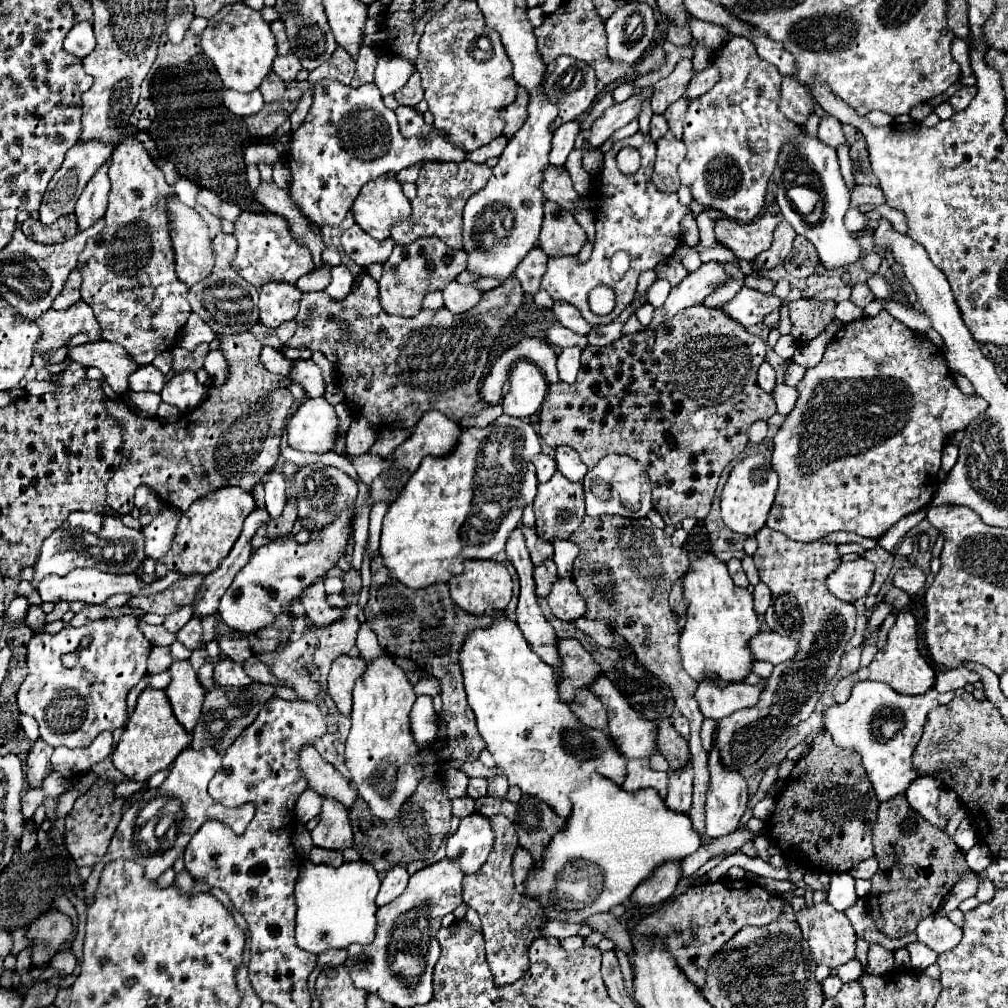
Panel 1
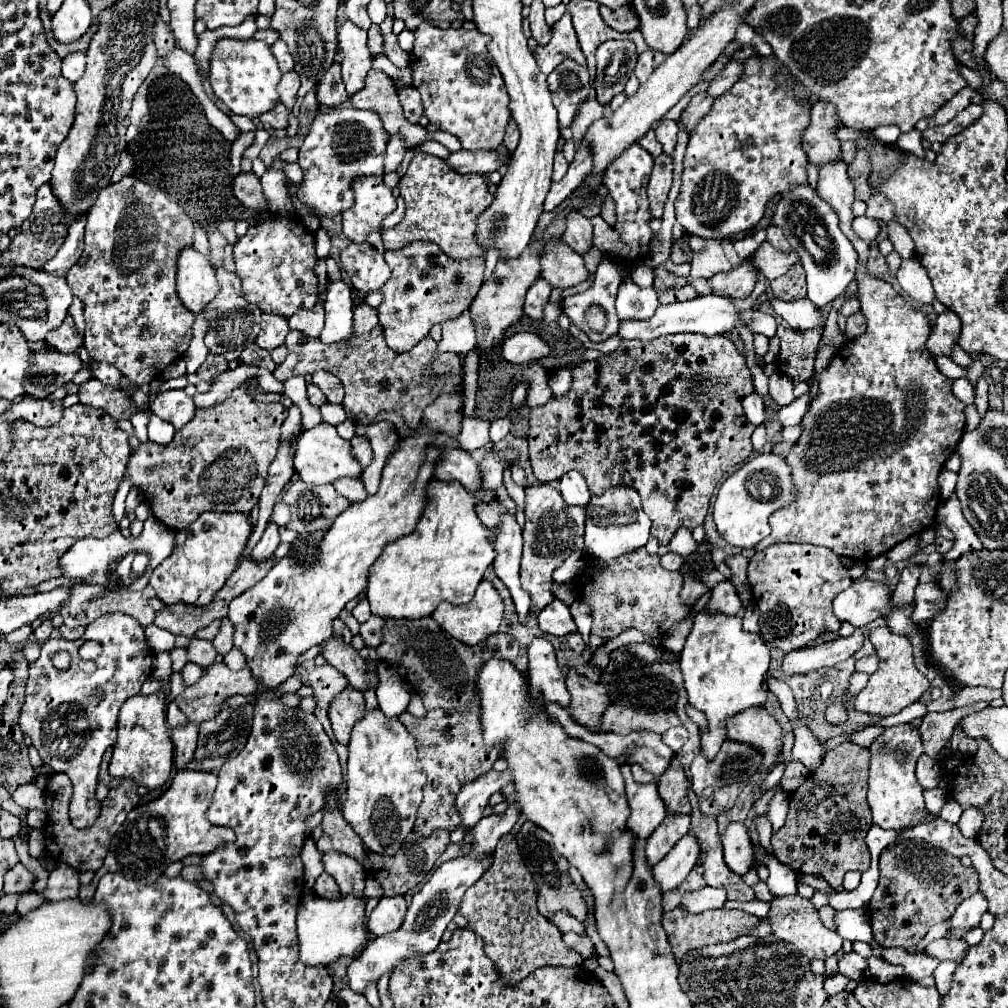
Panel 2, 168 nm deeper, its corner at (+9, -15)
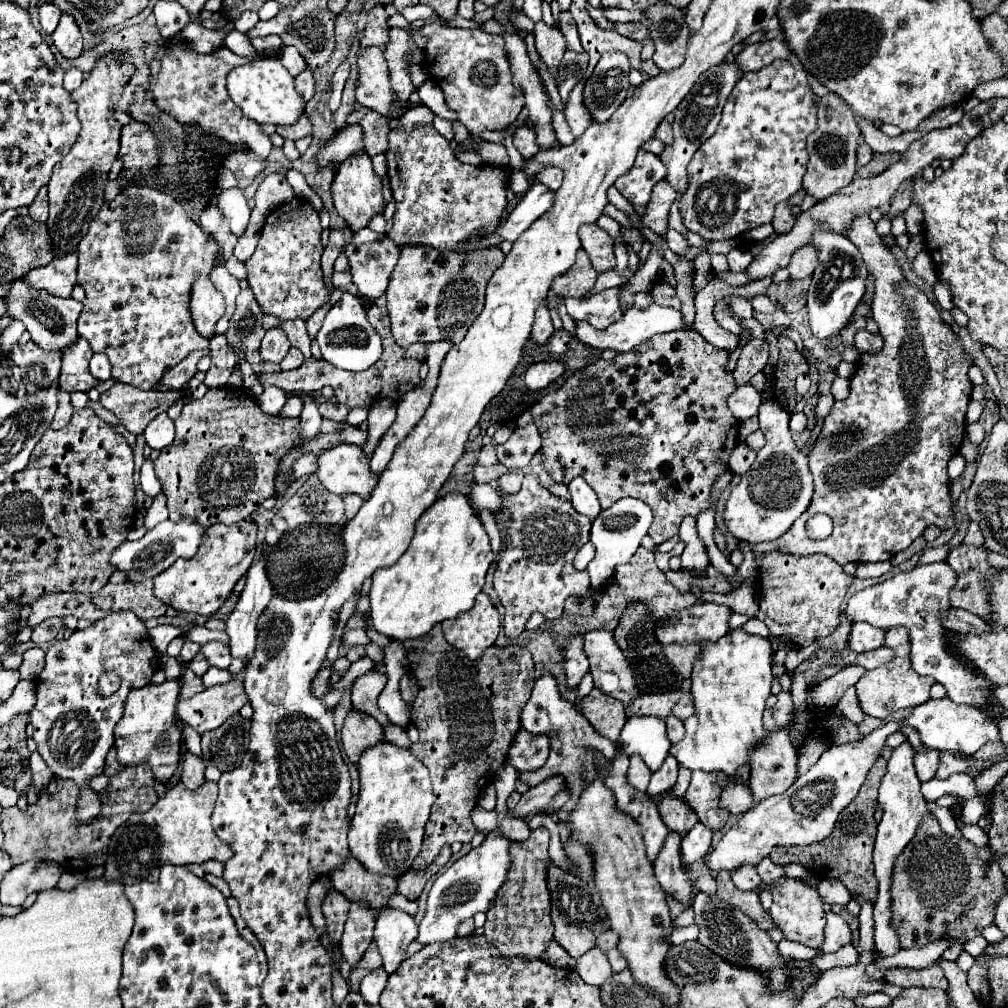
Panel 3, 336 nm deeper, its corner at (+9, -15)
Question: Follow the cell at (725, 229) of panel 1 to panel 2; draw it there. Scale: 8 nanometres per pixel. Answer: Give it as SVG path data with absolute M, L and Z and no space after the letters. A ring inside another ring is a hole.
M762 242L756 252L750 254L752 264L766 276L766 278L778 278L782 276L792 264L798 262L796 252L790 254L782 254L778 250L774 250L768 242Z

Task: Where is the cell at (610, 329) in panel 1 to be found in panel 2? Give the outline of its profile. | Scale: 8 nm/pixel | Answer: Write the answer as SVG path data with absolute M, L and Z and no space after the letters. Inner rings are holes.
M626 274L626 280L622 282L622 288L618 290L616 298L616 312L620 320L646 320L654 316L658 308L658 294L654 288L638 288L630 276Z

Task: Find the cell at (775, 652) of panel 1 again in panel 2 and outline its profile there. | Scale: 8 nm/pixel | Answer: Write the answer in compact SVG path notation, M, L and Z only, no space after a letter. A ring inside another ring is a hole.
M856 630L848 638L836 638L836 640L818 644L818 646L792 650L792 652L784 654L780 672L794 676L794 674L806 674L812 670L836 666L838 662L848 660L862 646L862 640L864 640L862 630Z

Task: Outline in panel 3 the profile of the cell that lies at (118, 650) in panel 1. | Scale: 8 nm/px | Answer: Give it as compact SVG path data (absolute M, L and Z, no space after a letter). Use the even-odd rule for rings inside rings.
M112 612L110 616L94 622L86 630L76 630L68 640L58 640L46 652L46 666L36 678L38 702L30 712L34 724L34 740L38 752L56 776L72 778L82 794L78 801L77 817L90 822L100 812L98 794L88 788L88 780L104 772L108 750L114 746L114 726L122 718L124 700L130 690L148 686L152 670L158 668L158 652L148 640L142 620L132 612ZM104 672L120 672L122 686L110 698L100 698L96 692L98 678Z

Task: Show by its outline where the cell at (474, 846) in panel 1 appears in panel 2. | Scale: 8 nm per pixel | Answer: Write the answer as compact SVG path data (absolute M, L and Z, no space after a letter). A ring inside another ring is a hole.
M510 804L504 814L492 814L482 818L476 826L470 828L470 836L474 842L462 842L460 856L478 856L478 854L492 854L500 836L510 832L518 818L518 806Z

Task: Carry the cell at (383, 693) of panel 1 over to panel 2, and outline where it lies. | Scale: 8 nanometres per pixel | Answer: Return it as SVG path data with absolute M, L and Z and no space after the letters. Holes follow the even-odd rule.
M368 708L352 728L342 814L372 852L394 856L414 828L424 786L422 764L414 754L416 744L412 734L404 728L398 716L388 718L380 708Z

